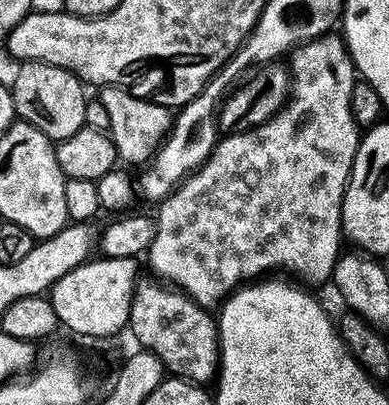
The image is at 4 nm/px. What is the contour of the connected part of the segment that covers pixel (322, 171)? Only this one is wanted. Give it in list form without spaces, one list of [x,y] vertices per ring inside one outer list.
[[[338,35],[321,37],[317,41],[309,42],[307,45],[294,49],[288,61],[290,62],[288,72],[292,78],[290,100],[286,102],[282,110],[268,124],[261,125],[258,129],[253,129],[247,133],[232,133],[223,136],[219,140],[214,154],[208,158],[206,165],[186,178],[174,193],[162,202],[157,210],[159,211],[158,217],[156,216],[158,234],[148,254],[150,265],[154,268],[153,276],[161,279],[167,286],[185,293],[204,309],[217,310],[247,283],[254,283],[267,275],[277,274],[274,273],[277,269],[291,273],[291,275],[286,275],[305,283],[307,286],[329,286],[331,284],[334,268],[338,265],[339,257],[343,256],[344,253],[344,248],[342,249],[342,245],[344,246],[342,204],[352,175],[352,167],[356,163],[356,151],[360,140],[360,130],[352,115],[352,91],[356,84],[354,61],[350,57],[350,48],[346,45],[345,40],[341,36],[336,36]]]

